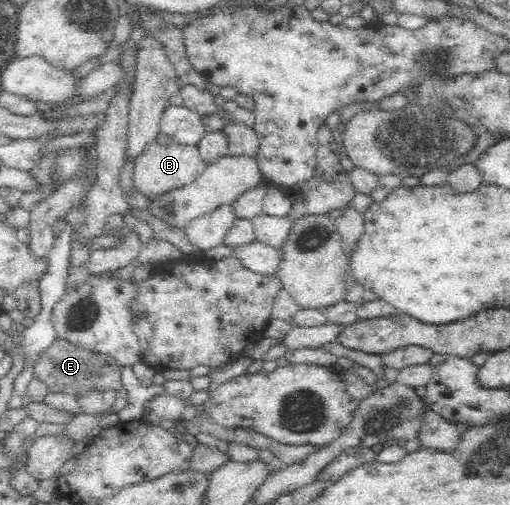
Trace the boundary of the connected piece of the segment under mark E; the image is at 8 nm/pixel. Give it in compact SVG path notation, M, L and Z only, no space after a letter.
M57 336L49 347L38 353L30 370L35 379L42 381L48 387L49 392L69 393L73 397L81 397L93 391L120 391L122 369L113 354L97 352Z

